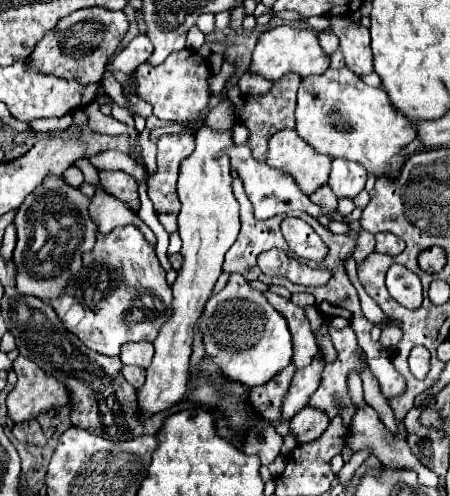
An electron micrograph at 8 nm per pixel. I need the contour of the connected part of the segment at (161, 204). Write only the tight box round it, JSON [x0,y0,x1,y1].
[149,133,195,213]

